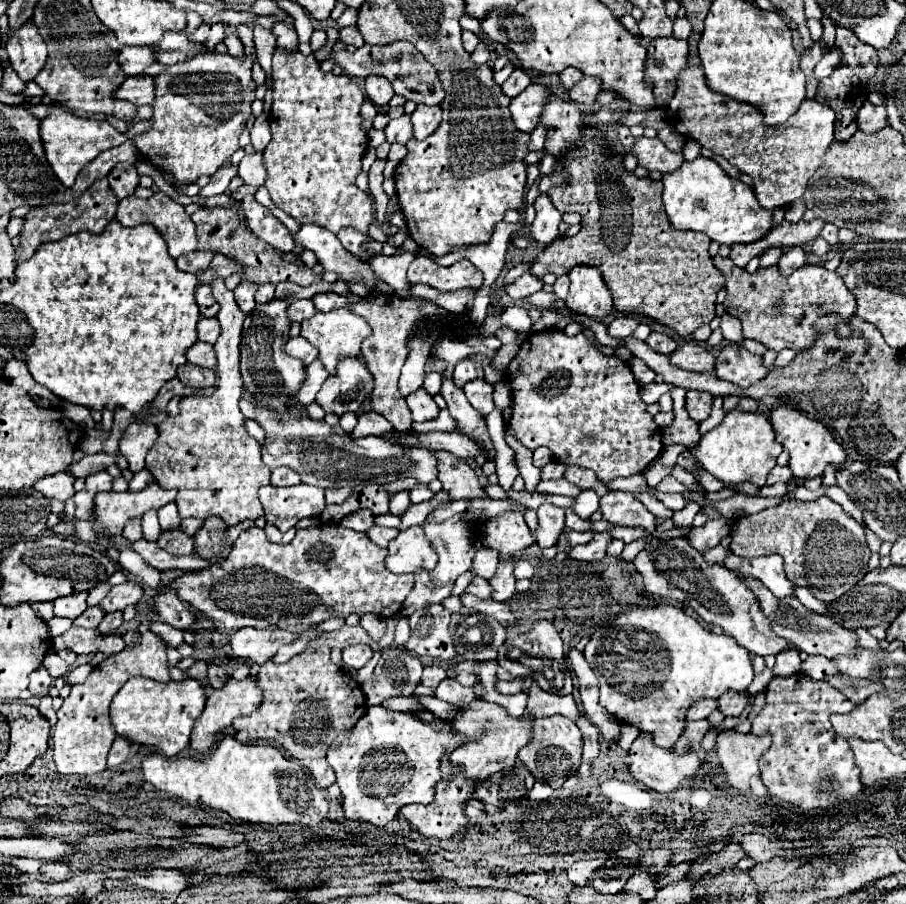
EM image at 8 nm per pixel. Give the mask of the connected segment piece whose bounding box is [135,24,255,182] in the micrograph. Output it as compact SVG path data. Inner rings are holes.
M241 24L237 26L237 32L243 42L243 58L227 56L227 58L203 58L203 54L197 54L195 58L167 66L165 72L155 76L155 102L153 102L153 126L143 132L141 136L135 136L135 146L143 156L149 156L151 162L179 182L195 182L199 176L207 174L213 176L239 148L239 134L245 128L245 122L251 114L251 102L255 100L255 82L251 78L251 64L253 64L253 27Z

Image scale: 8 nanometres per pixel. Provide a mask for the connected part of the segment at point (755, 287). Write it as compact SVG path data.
M717 255L713 257L713 262L725 276L727 298L723 302L723 308L731 316L737 316L741 320L745 338L757 340L775 352L783 348L799 352L813 344L815 320L829 312L841 314L839 334L849 336L847 318L855 312L855 298L835 272L829 272L823 266L805 264L791 276L785 276L777 266L747 272L745 268L735 266L731 258L721 258Z

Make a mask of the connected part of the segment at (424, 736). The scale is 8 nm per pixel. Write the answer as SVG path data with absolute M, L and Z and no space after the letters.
M369 706L357 726L345 730L327 750L327 762L335 770L343 794L345 818L385 826L401 806L429 804L433 786L441 780L441 756L453 752L459 744L463 744L463 738L451 728L437 732L411 714Z

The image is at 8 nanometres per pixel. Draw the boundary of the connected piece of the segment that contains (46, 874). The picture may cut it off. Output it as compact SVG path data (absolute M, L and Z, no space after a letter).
M45 862L41 866L41 878L47 882L59 882L59 880L67 880L69 874L69 866L65 862Z

